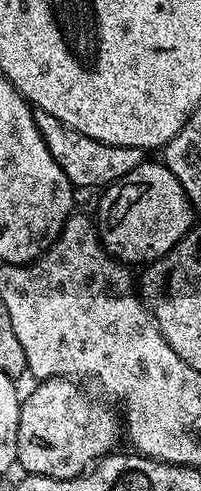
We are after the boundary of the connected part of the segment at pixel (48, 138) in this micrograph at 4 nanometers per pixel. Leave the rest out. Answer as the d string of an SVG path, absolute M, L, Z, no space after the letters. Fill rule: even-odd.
M34 111L33 117L38 130L41 131L43 142L47 142L47 150L51 150L51 158L55 158L55 162L59 162L63 174L67 174L74 189L104 189L106 186L123 179L131 170L135 170L135 166L146 163L146 153L140 148L111 146L99 142L95 138L87 138L87 134L79 134L79 130L59 122L59 118L51 118L51 114L46 112Z

